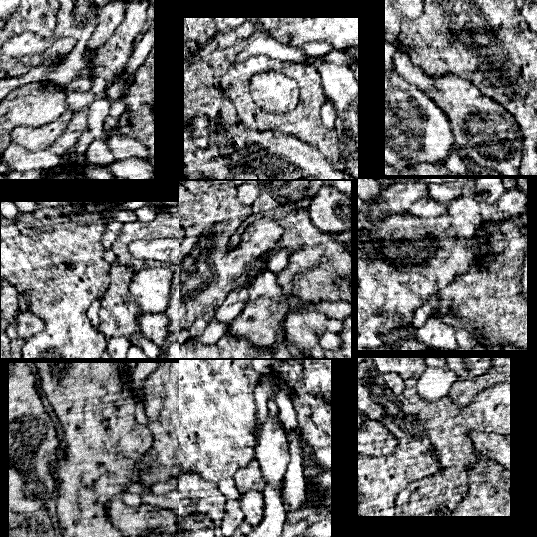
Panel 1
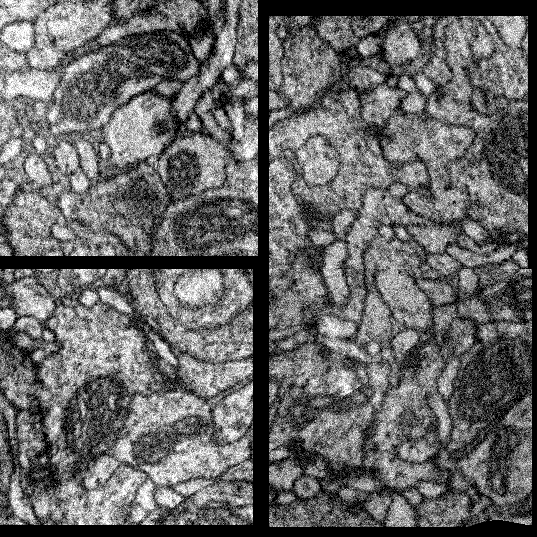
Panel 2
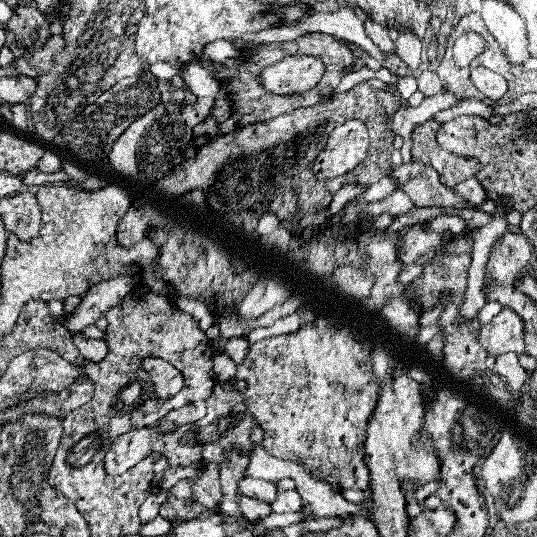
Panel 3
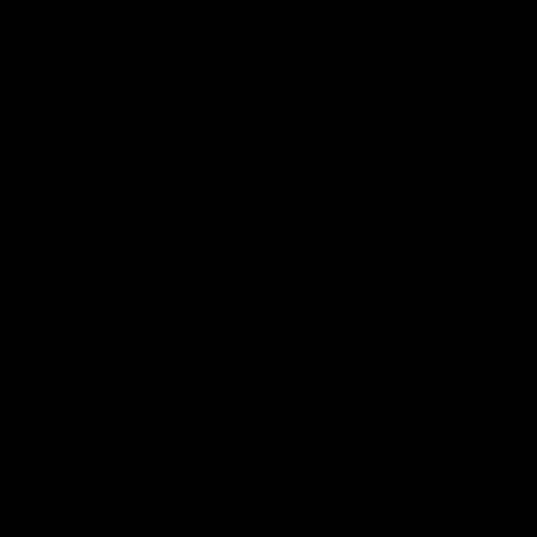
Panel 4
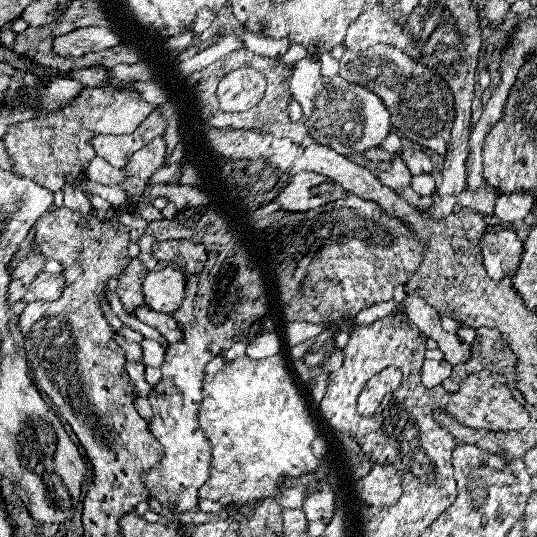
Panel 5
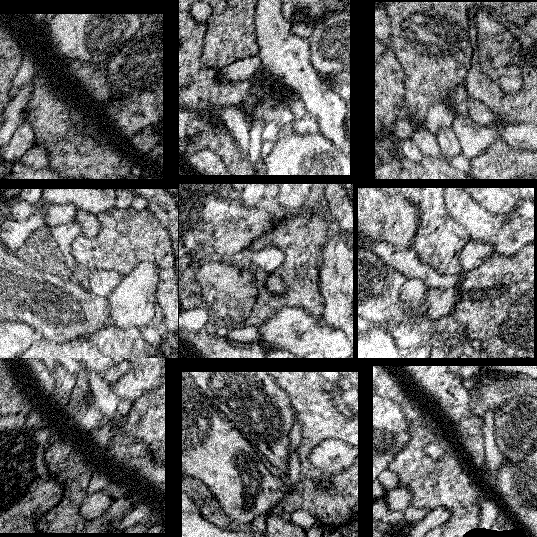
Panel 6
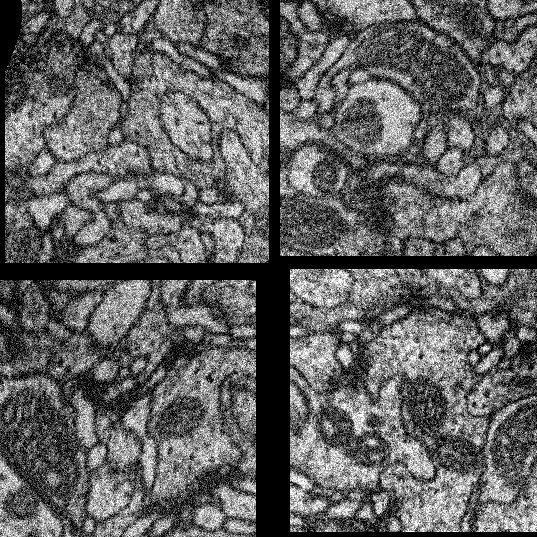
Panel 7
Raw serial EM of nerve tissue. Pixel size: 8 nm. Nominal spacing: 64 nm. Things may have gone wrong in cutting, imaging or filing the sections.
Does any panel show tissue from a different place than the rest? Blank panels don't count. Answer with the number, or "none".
none

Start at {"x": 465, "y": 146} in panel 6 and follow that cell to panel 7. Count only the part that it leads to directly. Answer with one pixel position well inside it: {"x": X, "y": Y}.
{"x": 235, "y": 503}

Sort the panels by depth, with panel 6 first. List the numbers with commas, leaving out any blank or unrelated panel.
6, 2, 7, 3, 5, 1

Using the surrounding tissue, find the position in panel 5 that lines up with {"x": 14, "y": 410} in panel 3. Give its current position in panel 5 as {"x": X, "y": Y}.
{"x": 499, "y": 423}

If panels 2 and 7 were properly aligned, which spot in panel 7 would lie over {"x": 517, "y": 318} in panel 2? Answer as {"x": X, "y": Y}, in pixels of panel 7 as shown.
{"x": 15, "y": 375}

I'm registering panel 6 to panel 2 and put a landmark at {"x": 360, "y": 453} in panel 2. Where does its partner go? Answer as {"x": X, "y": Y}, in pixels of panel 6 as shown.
{"x": 404, "y": 96}

